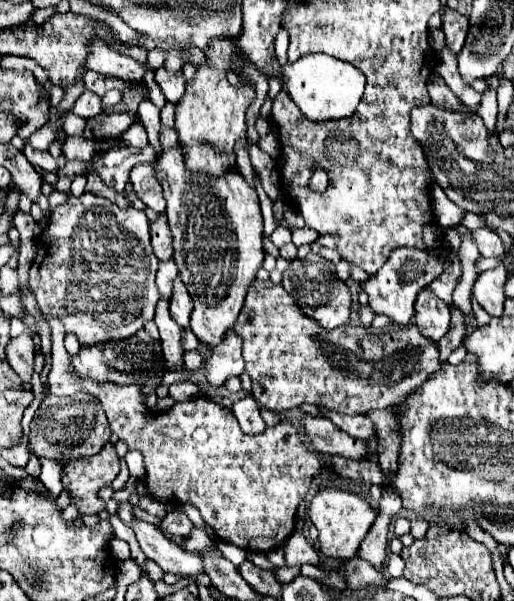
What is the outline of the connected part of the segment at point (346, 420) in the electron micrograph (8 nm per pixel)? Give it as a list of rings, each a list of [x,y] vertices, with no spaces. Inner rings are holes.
[[[319,408],[319,412],[321,412],[321,416],[329,418],[335,426],[345,430],[353,438],[367,440],[375,432],[375,426],[367,416],[345,416],[345,414],[329,410],[329,408]]]

